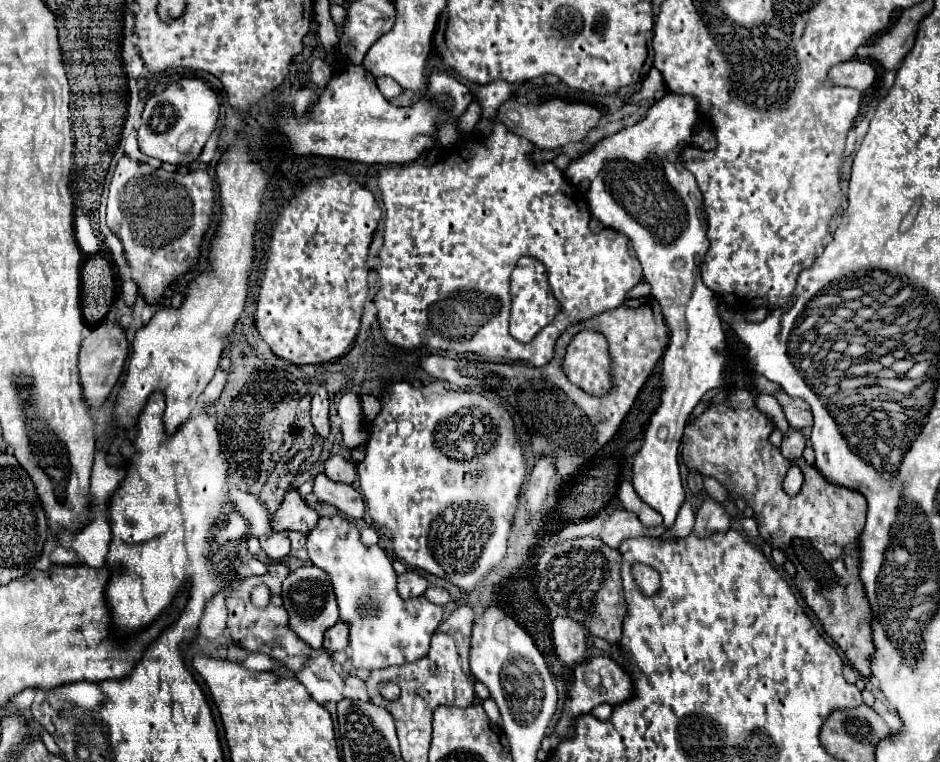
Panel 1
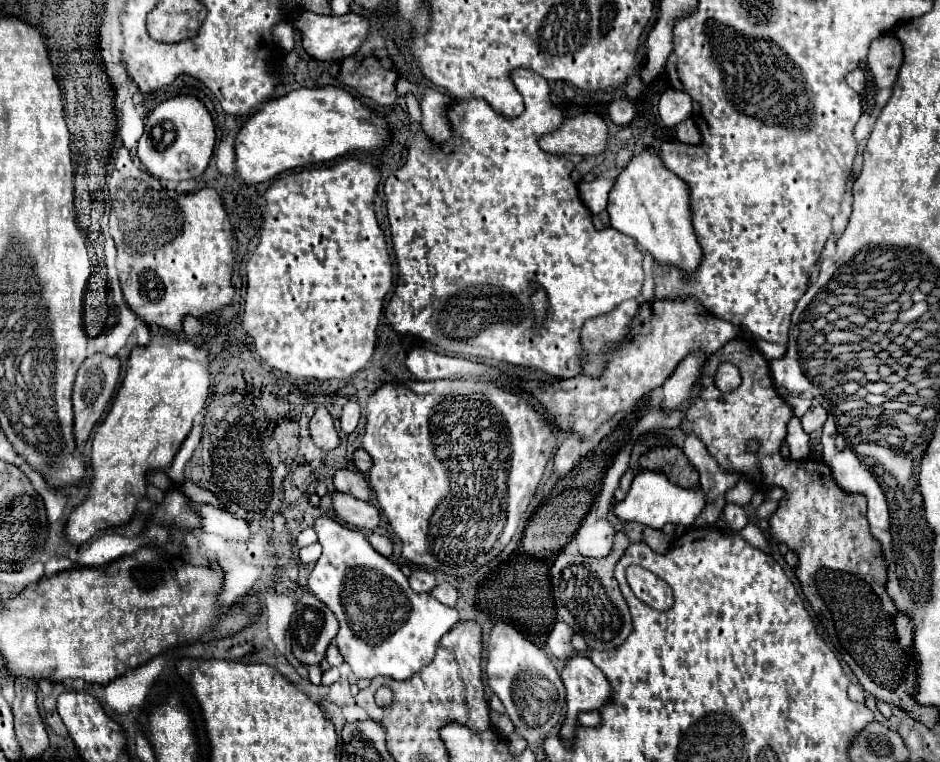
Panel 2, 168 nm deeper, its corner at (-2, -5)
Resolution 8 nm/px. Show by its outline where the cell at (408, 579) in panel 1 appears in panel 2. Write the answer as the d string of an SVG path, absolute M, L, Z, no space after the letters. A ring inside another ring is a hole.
M417 568L411 572L409 576L409 586L411 590L415 590L417 594L423 594L423 592L431 592L435 588L435 576L423 568Z

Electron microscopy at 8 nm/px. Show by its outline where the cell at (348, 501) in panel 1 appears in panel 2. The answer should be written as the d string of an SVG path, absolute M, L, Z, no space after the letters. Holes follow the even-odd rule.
M333 492L331 494L331 502L333 502L333 510L335 514L355 526L355 528L375 528L379 524L379 512L373 504L359 500L355 496L347 496L343 492Z

